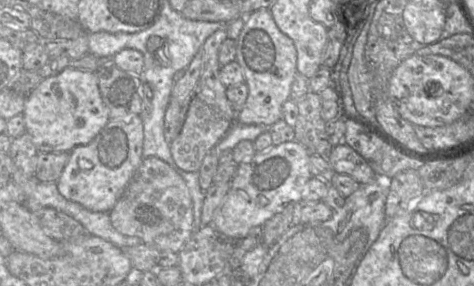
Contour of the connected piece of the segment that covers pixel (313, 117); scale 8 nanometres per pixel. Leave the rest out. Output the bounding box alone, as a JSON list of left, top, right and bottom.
[294,91,333,156]

